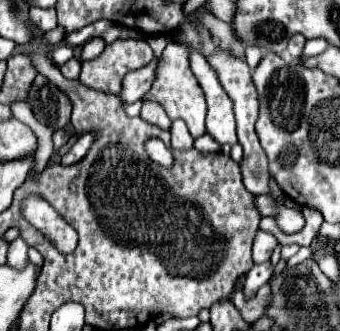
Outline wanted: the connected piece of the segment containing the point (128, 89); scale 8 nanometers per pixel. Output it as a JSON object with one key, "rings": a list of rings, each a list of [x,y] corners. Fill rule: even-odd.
{"rings":[[[153,60],[151,64],[147,64],[145,68],[139,68],[135,72],[129,72],[125,78],[123,78],[123,88],[121,92],[117,94],[117,98],[121,100],[121,104],[133,104],[134,102],[141,100],[143,94],[151,88],[151,82],[155,78],[155,68],[157,68],[157,60]]]}

